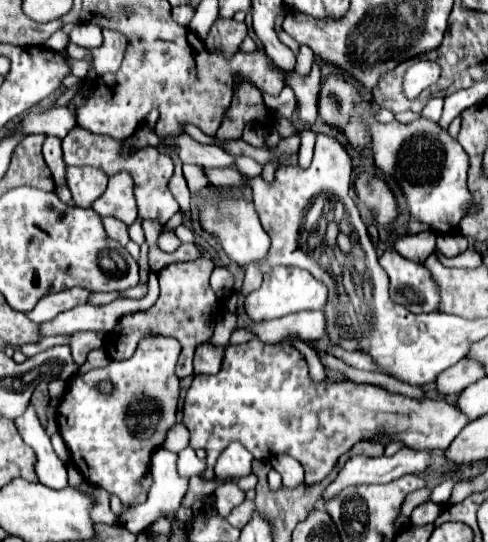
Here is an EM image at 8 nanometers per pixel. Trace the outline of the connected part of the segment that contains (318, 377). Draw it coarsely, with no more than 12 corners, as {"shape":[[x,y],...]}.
{"shape":[[288,340],[306,356],[312,380],[324,382],[326,368],[308,342]]}

